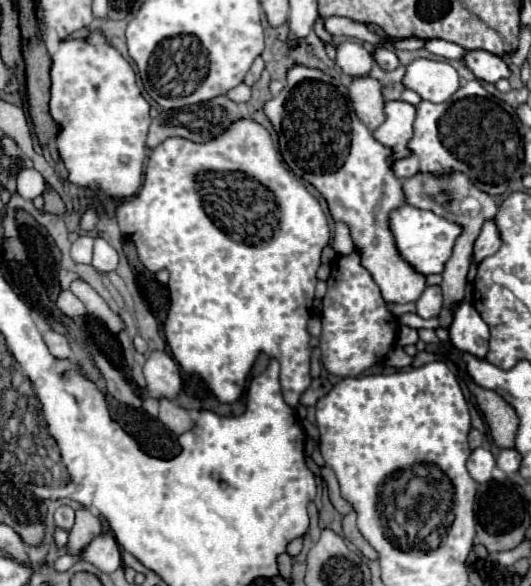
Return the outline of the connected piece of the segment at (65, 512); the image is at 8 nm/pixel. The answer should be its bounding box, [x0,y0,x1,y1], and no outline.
[54,505,74,531]

